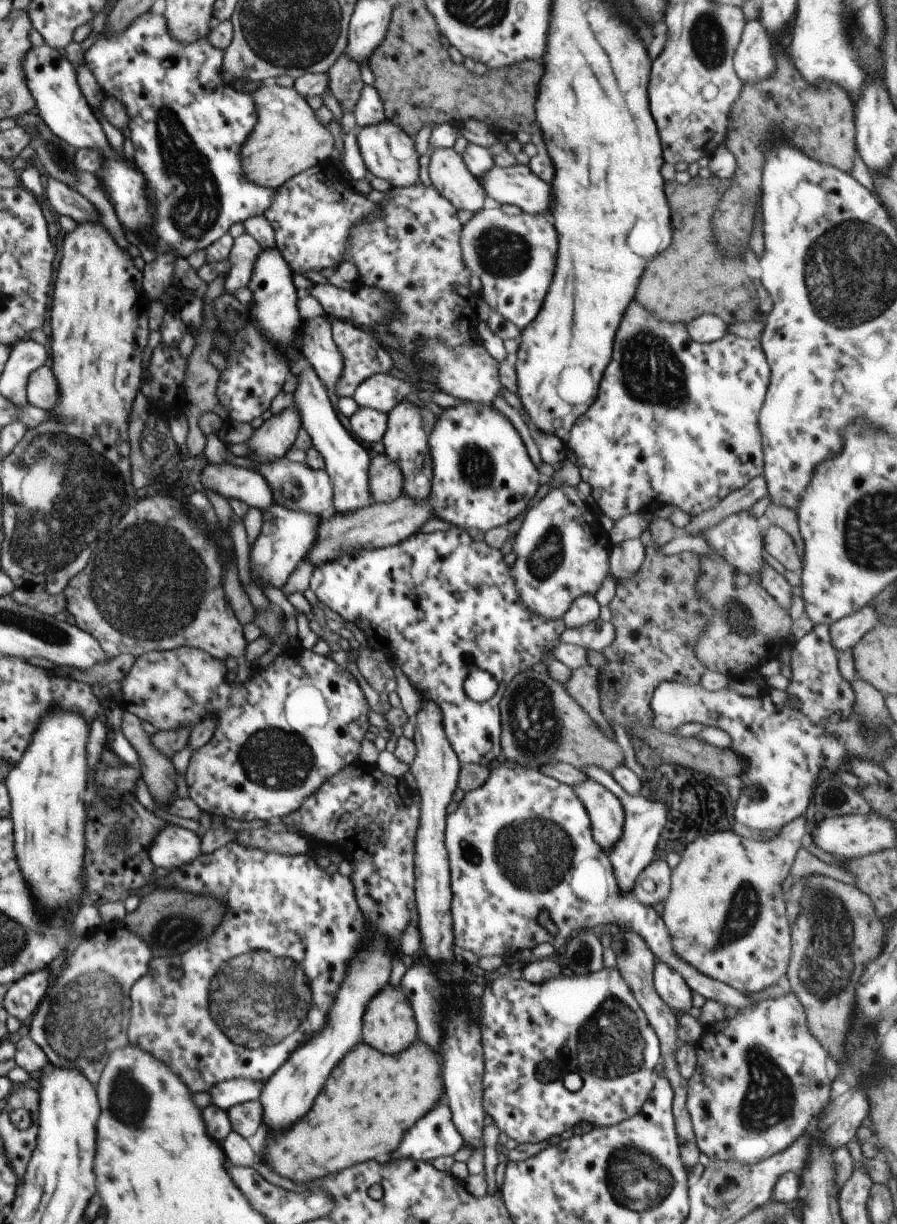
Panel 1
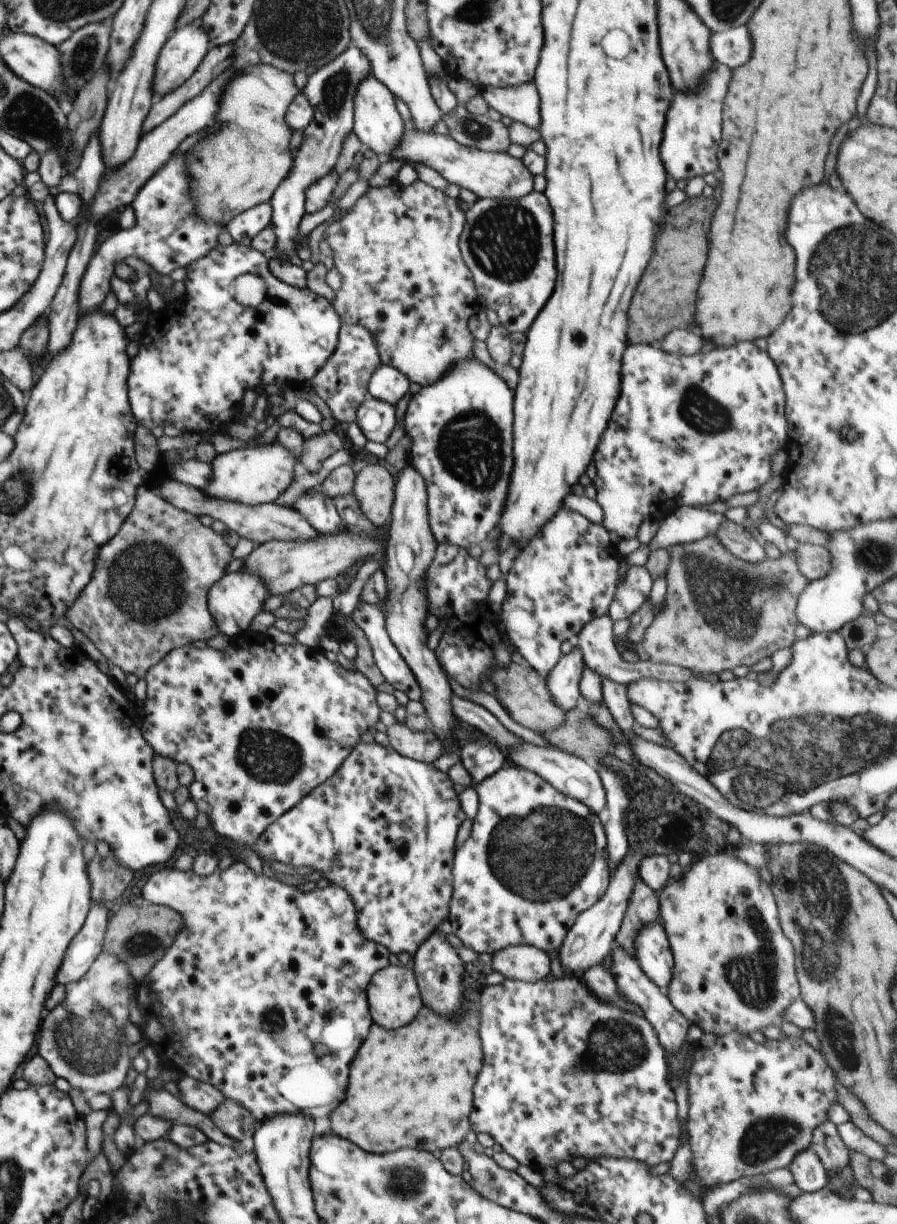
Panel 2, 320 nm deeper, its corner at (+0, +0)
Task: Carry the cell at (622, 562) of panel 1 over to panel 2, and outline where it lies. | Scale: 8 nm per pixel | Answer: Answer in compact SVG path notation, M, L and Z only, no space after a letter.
M628 567L626 578L619 582L608 614L616 620L629 619L650 598L653 578L646 567Z

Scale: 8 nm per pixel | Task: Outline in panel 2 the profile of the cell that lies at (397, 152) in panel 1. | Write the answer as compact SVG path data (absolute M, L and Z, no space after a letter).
M372 73L366 75L358 85L354 99L353 132L364 146L385 159L400 144L404 129L404 122L396 109L395 96Z

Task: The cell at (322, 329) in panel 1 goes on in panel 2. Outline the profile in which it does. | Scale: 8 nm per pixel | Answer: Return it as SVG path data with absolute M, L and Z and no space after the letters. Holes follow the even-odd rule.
M234 242L230 246L216 245L206 256L201 256L198 260L190 263L186 269L186 277L183 280L185 284L185 308L170 308L164 307L160 310L160 318L154 318L152 324L146 326L144 334L142 334L142 342L140 342L140 350L138 354L132 358L130 364L130 372L128 372L128 398L130 398L130 406L132 406L132 414L136 416L136 422L144 428L151 431L153 428L164 428L167 424L171 424L174 428L185 432L196 432L200 434L216 435L223 433L232 428L231 410L236 411L239 406L242 406L242 396L244 391L250 388L254 391L257 386L266 386L266 384L291 383L294 385L309 385L311 378L325 365L325 362L332 356L336 350L339 341L339 330L342 328L342 322L338 313L334 310L331 302L312 292L307 286L304 288L296 288L278 280L269 269L269 255L261 253L254 247L244 246ZM254 273L261 276L266 282L267 293L262 304L256 308L243 307L234 300L235 288L234 279L238 276Z

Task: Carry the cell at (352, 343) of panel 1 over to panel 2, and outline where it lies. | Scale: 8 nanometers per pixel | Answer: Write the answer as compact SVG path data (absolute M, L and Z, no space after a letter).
M343 324L336 350L309 383L310 388L330 407L334 423L346 427L356 422L358 407L369 396L370 377L381 364L379 350L370 332L360 325Z

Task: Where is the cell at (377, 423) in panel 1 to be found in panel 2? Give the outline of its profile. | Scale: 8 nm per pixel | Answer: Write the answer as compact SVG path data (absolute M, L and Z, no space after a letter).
M368 396L358 407L356 422L367 440L385 443L397 424L395 406Z

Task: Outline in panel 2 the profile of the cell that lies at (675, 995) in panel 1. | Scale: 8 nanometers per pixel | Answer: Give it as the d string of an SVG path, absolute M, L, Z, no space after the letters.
M660 920L645 924L635 936L635 958L641 969L665 993L673 971L673 954L666 929Z

